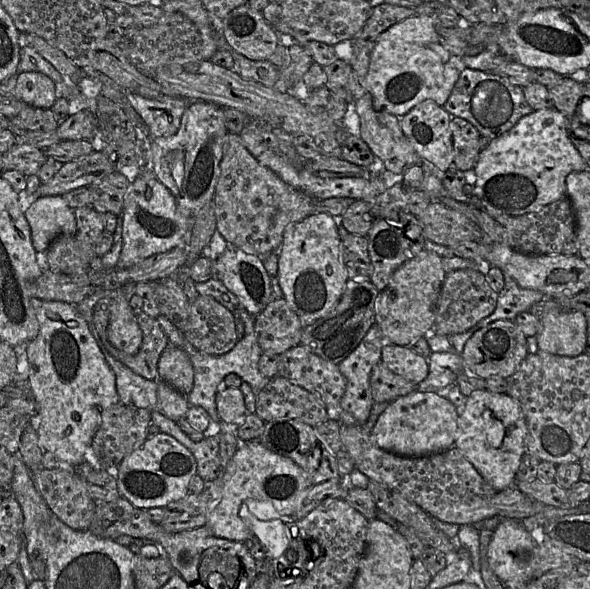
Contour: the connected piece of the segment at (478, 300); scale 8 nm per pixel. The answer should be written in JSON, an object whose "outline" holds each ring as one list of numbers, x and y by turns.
{"outline":[[463,269,447,273,440,291,432,332,444,336,467,332,494,312,497,299,498,293,489,285,484,271]]}

